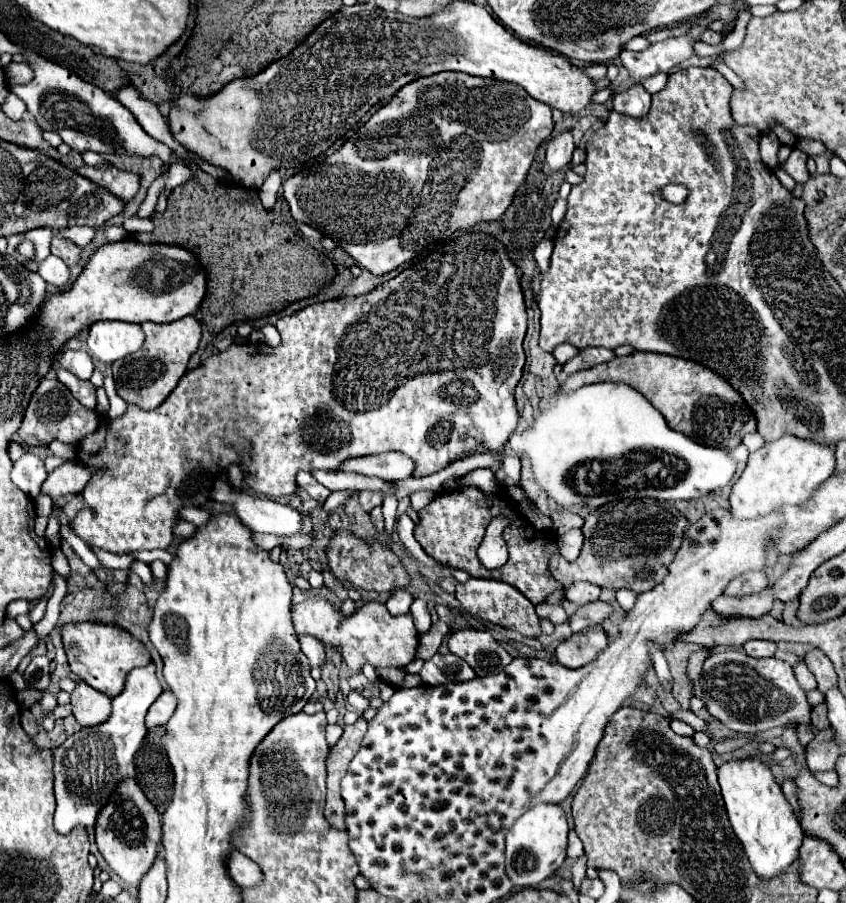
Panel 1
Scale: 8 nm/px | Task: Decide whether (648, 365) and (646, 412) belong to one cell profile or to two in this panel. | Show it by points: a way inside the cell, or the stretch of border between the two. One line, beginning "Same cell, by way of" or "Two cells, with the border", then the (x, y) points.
Two cells, with the border (568, 393), (574, 392), (584, 385), (599, 382), (627, 383), (640, 391), (664, 415), (672, 429), (688, 434), (694, 441), (702, 445), (717, 449)

